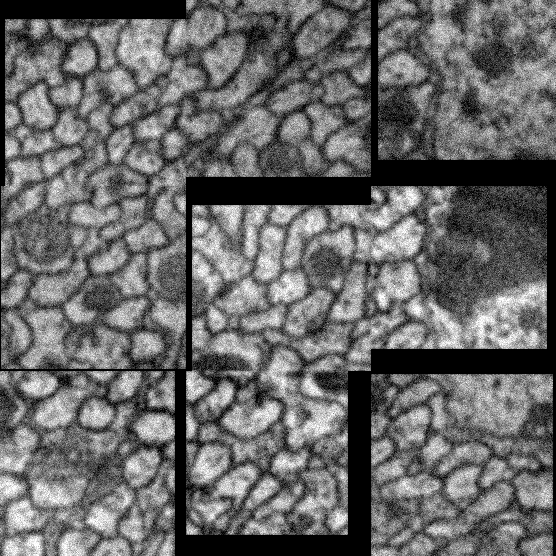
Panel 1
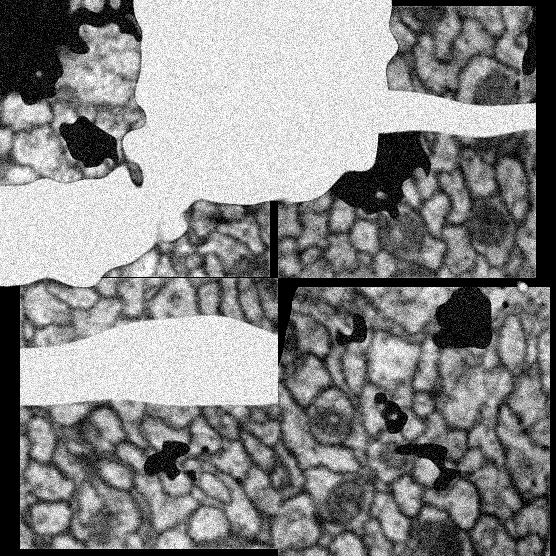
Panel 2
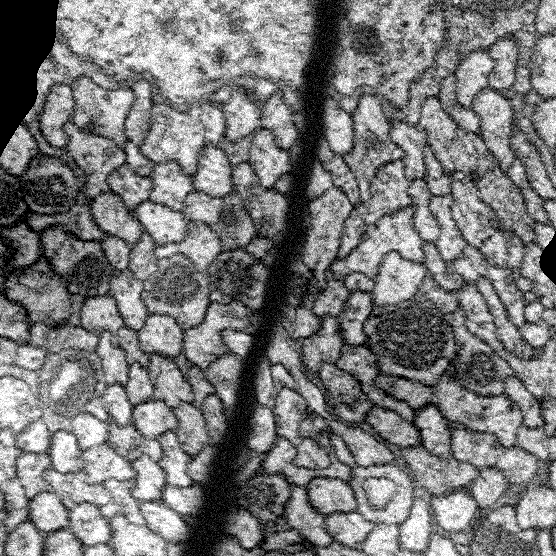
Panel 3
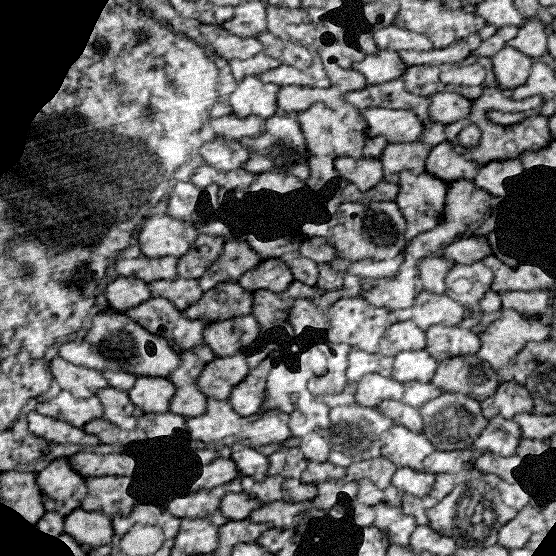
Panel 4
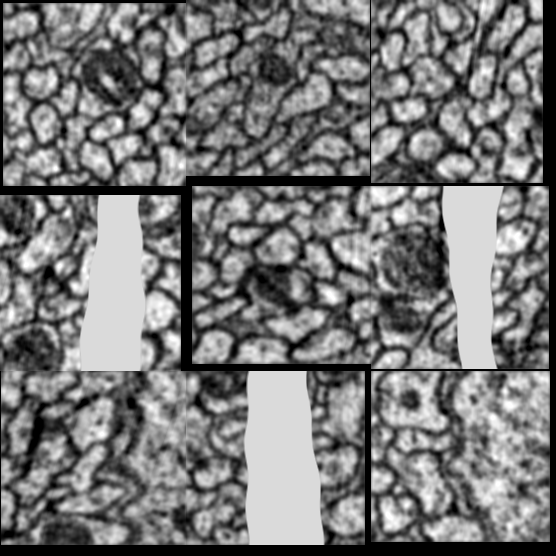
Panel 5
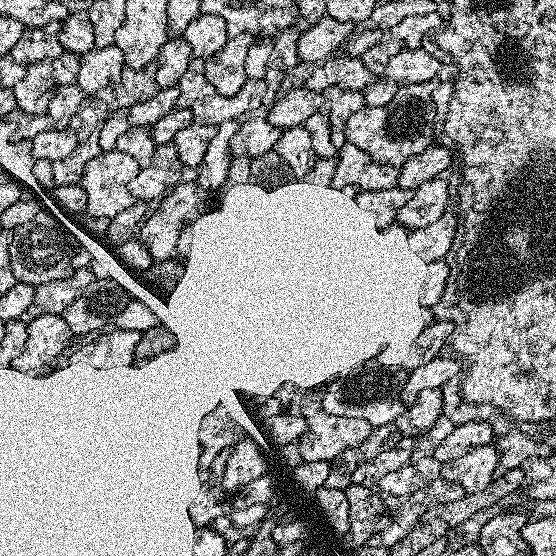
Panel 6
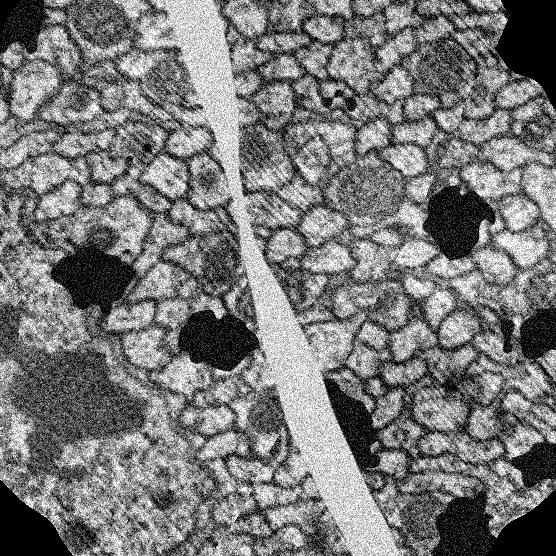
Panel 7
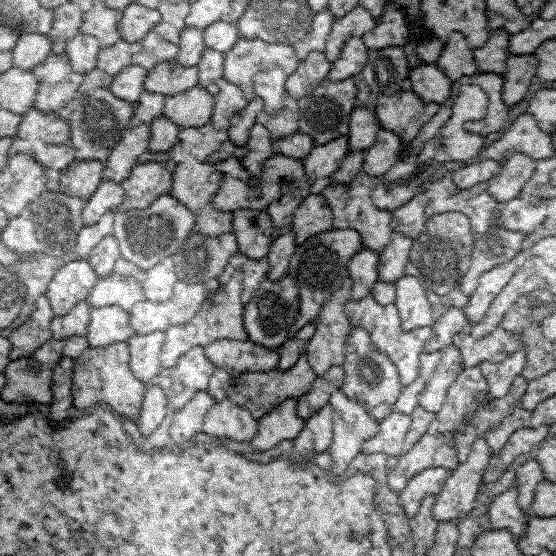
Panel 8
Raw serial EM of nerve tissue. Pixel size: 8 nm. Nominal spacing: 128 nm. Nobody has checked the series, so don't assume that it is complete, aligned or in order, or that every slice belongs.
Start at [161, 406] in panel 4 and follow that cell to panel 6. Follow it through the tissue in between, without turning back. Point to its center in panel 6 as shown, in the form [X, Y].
[343, 105]

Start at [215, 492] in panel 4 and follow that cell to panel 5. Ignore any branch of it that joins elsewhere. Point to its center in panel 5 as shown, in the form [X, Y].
[57, 232]

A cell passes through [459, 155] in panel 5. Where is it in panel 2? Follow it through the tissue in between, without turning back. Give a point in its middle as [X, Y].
[206, 524]

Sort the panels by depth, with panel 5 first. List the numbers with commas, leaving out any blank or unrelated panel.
5, 3, 8, 2, 7, 6, 1, 4

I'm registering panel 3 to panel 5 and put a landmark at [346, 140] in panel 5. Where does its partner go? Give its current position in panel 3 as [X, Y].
[545, 100]

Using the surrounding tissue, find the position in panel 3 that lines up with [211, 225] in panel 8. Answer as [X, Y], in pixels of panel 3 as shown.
[233, 315]

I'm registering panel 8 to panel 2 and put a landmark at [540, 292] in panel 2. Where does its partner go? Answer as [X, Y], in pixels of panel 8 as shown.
[159, 464]

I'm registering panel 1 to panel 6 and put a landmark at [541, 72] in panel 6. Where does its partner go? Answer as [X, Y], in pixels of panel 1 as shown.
[524, 76]

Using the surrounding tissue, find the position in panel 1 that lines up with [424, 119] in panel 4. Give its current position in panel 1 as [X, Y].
[220, 450]

